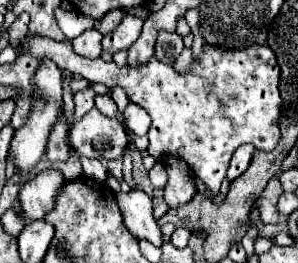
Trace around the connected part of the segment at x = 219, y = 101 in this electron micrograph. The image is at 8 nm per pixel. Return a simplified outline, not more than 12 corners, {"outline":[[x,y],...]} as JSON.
{"outline":[[203,46],[185,74],[81,58],[37,58],[151,116],[147,152],[183,160],[219,194],[241,144],[281,138],[281,68],[269,46]]}

